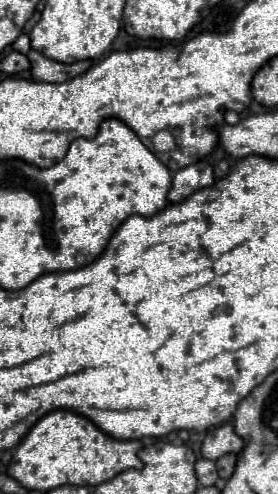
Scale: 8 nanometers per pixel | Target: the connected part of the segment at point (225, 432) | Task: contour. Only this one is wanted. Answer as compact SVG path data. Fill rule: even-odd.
M223 423L211 431L207 431L207 437L201 447L201 455L205 459L217 461L225 453L239 453L243 449L243 439L235 433L233 423Z

